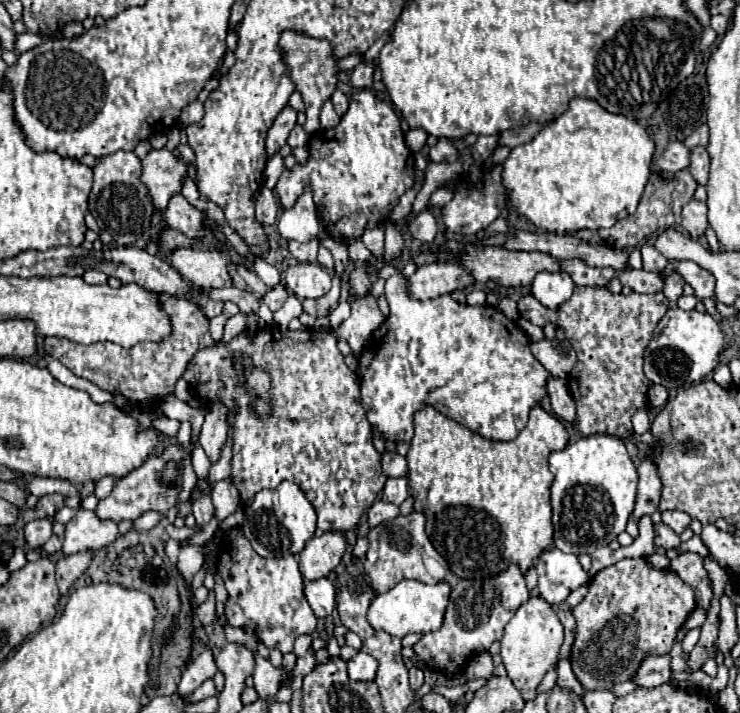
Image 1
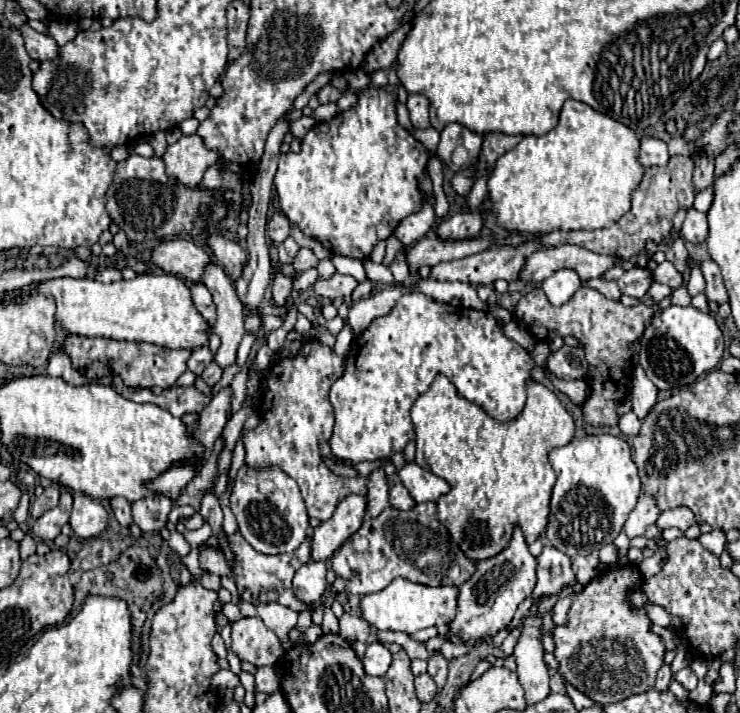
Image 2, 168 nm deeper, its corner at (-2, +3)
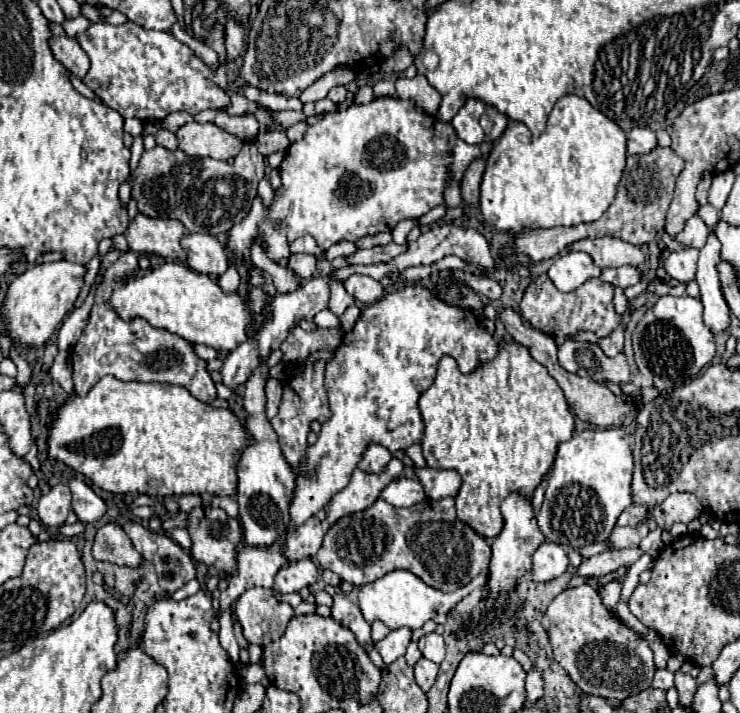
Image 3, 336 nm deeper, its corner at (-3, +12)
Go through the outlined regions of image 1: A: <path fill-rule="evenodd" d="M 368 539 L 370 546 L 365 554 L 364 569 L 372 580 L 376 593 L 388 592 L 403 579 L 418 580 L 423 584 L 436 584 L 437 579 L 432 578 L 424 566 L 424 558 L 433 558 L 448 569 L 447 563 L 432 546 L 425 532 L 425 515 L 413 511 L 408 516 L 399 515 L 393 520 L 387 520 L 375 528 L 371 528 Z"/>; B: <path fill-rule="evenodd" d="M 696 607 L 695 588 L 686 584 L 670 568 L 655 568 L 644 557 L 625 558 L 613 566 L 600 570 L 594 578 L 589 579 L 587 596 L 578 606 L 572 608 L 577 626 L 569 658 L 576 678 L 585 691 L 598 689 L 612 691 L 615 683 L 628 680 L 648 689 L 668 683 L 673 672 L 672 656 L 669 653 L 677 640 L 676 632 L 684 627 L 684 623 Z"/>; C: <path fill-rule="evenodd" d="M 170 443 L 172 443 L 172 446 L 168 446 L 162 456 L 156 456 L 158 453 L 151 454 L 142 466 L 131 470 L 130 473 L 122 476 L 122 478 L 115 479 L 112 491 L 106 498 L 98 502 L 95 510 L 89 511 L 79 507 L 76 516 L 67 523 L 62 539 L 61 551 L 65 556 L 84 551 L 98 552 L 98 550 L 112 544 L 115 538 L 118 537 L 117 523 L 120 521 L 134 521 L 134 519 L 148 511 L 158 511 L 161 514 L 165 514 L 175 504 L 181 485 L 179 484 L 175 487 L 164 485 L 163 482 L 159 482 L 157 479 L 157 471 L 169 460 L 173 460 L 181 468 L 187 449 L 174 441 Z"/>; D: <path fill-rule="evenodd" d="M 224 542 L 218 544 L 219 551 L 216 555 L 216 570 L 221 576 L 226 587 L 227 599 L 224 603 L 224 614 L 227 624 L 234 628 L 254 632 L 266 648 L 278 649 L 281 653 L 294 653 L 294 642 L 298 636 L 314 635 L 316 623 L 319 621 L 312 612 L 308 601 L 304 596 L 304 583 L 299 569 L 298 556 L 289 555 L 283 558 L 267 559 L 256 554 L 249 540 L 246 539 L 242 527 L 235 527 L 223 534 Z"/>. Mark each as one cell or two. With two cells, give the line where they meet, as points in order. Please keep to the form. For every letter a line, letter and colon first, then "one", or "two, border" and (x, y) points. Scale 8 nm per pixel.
A: one
B: two, border (668, 653), (648, 653), (637, 665), (630, 677), (631, 679)
C: two, border (93, 511), (99, 519), (111, 519), (117, 522)
D: one

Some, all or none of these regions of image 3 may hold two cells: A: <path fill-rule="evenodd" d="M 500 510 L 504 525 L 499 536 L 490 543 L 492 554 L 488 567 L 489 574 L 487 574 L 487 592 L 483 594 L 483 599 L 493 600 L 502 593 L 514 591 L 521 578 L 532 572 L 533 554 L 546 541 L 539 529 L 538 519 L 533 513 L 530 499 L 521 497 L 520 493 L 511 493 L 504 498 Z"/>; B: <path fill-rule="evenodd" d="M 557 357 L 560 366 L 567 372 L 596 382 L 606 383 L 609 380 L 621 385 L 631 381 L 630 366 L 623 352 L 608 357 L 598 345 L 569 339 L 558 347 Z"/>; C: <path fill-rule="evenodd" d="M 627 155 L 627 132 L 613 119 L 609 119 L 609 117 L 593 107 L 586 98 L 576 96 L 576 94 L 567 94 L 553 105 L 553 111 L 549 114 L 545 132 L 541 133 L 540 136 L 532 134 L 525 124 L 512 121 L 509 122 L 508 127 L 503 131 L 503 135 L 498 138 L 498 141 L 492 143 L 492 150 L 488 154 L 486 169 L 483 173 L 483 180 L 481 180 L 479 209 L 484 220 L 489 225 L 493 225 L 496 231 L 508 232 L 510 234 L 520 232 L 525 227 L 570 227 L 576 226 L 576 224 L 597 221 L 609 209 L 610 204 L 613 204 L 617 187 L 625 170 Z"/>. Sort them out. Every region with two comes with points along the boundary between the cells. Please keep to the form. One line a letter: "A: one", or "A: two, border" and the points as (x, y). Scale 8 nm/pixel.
A: one
B: one
C: one

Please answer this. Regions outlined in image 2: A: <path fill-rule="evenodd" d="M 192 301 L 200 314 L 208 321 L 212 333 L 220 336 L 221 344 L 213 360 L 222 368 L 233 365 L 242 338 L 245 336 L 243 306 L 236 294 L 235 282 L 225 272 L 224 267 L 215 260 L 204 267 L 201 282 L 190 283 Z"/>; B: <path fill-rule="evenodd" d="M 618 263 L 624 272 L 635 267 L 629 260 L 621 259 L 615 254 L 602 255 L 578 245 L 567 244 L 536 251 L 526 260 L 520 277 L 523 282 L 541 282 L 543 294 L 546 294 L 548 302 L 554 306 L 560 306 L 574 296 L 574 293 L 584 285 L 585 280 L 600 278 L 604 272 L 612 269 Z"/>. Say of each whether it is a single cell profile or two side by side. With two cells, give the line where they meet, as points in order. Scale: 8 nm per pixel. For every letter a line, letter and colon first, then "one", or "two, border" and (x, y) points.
A: two, border (200, 282), (212, 295), (212, 300), (216, 307), (216, 318), (211, 329)
B: two, border (540, 281), (559, 268), (571, 268), (583, 281)

